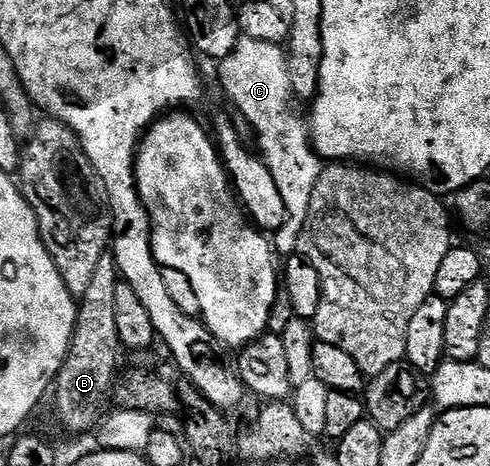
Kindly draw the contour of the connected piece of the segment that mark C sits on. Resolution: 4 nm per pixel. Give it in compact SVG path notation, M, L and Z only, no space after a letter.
M243 36L238 39L234 51L221 59L217 66L223 92L254 129L258 137L257 151L272 172L272 180L276 180L276 188L280 188L280 196L284 196L286 219L279 230L273 231L273 249L282 256L293 255L298 250L298 237L306 217L310 215L312 196L324 162L314 150L311 123L302 119L301 112L297 110L299 107L295 105L296 95L287 51L279 43Z

